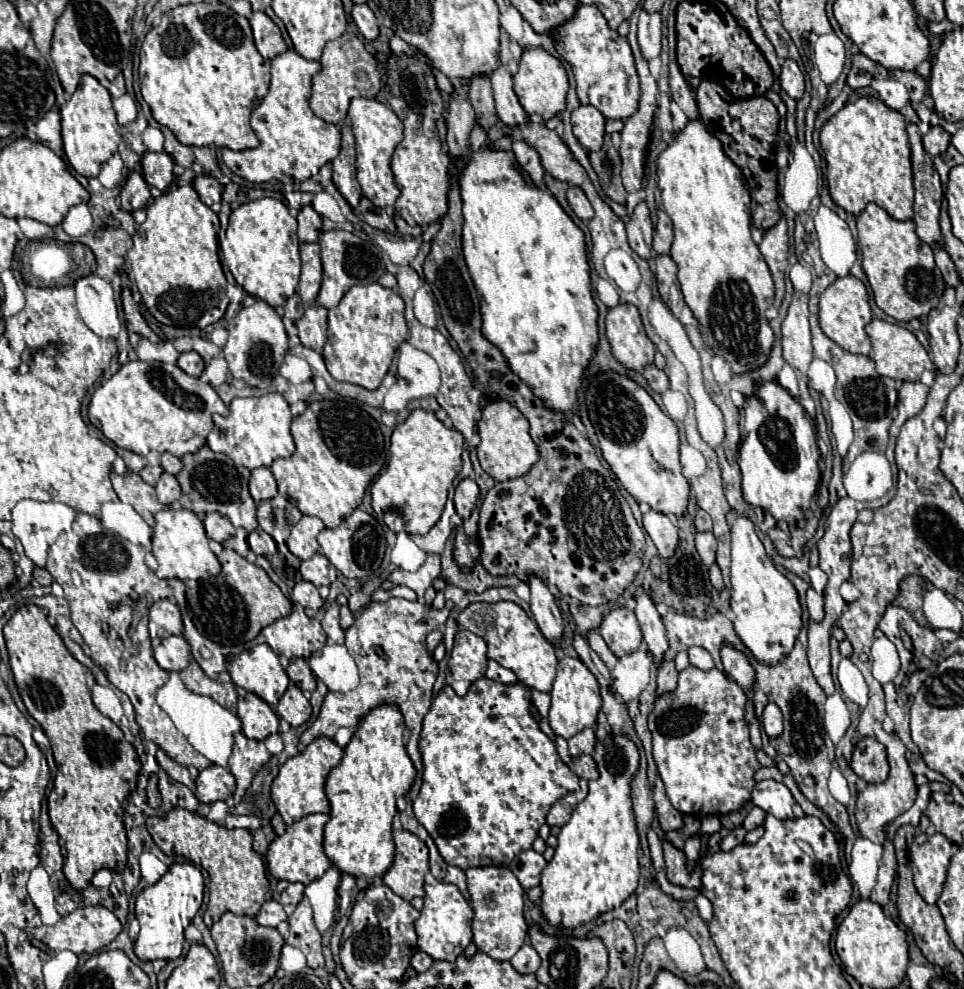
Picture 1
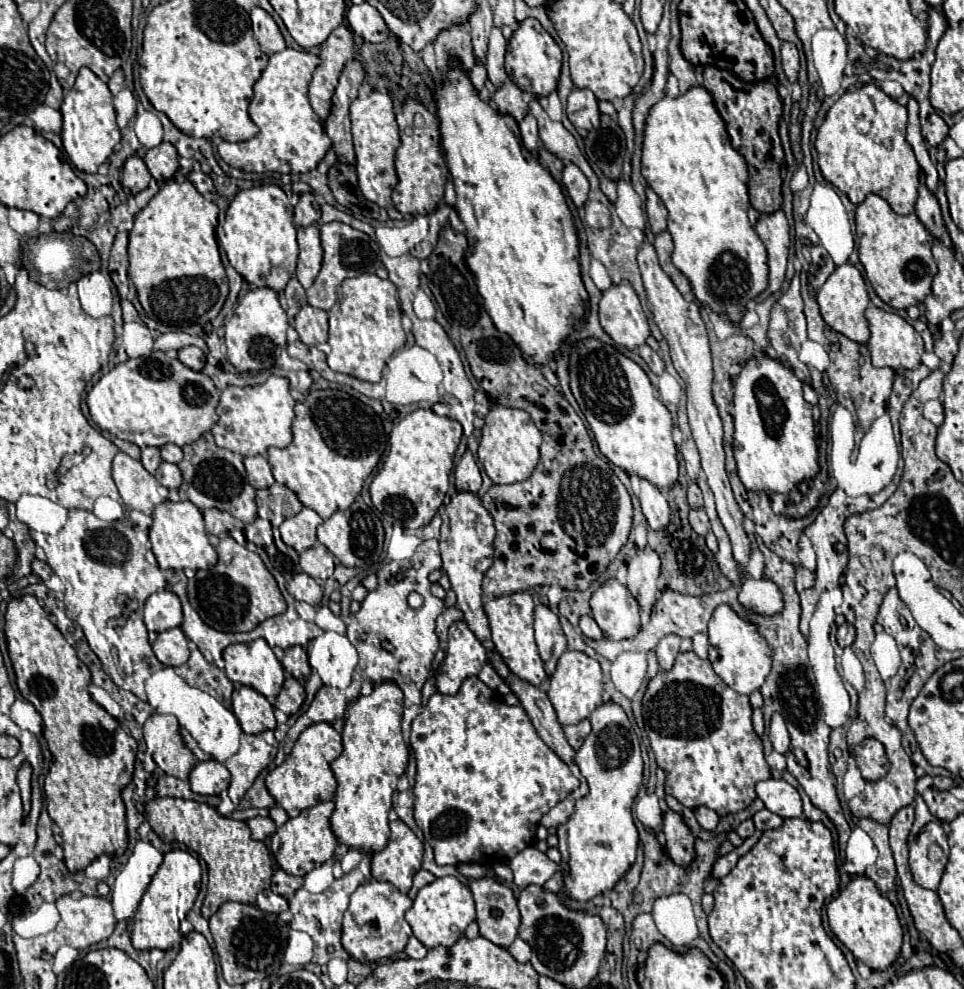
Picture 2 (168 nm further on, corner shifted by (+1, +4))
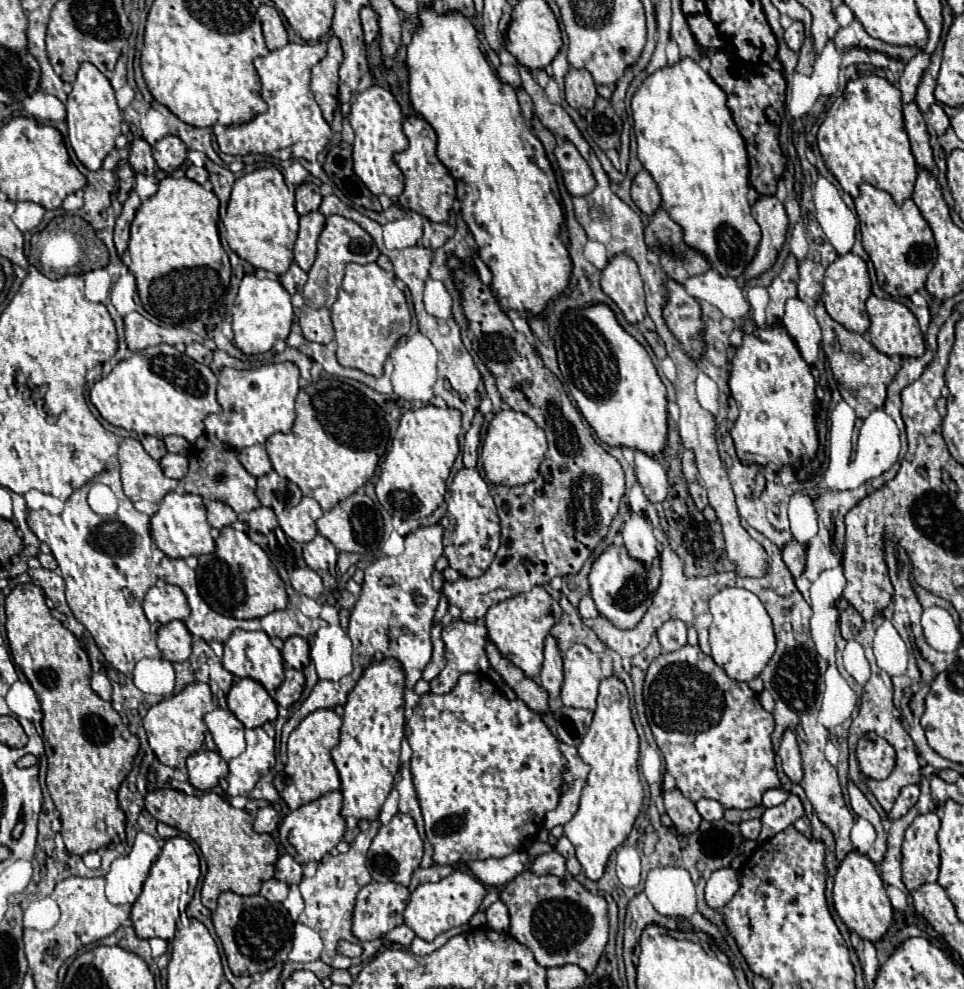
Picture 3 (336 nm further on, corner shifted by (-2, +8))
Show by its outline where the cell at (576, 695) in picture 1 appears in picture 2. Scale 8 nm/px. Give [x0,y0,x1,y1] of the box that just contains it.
[549,651,603,725]

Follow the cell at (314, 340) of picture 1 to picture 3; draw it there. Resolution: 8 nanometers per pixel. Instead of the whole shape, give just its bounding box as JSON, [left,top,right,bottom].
[298,305,334,343]

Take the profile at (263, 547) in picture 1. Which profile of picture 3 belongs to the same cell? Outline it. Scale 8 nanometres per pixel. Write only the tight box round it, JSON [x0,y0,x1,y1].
[248,507,278,535]

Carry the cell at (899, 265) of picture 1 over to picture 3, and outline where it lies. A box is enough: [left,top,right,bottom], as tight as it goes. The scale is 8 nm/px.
[854,183,936,299]

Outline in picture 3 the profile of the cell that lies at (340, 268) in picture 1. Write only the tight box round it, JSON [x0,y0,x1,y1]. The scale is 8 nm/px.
[302,215,380,307]

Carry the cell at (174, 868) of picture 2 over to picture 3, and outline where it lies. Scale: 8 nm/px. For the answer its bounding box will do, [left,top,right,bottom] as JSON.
[134,837,200,941]

